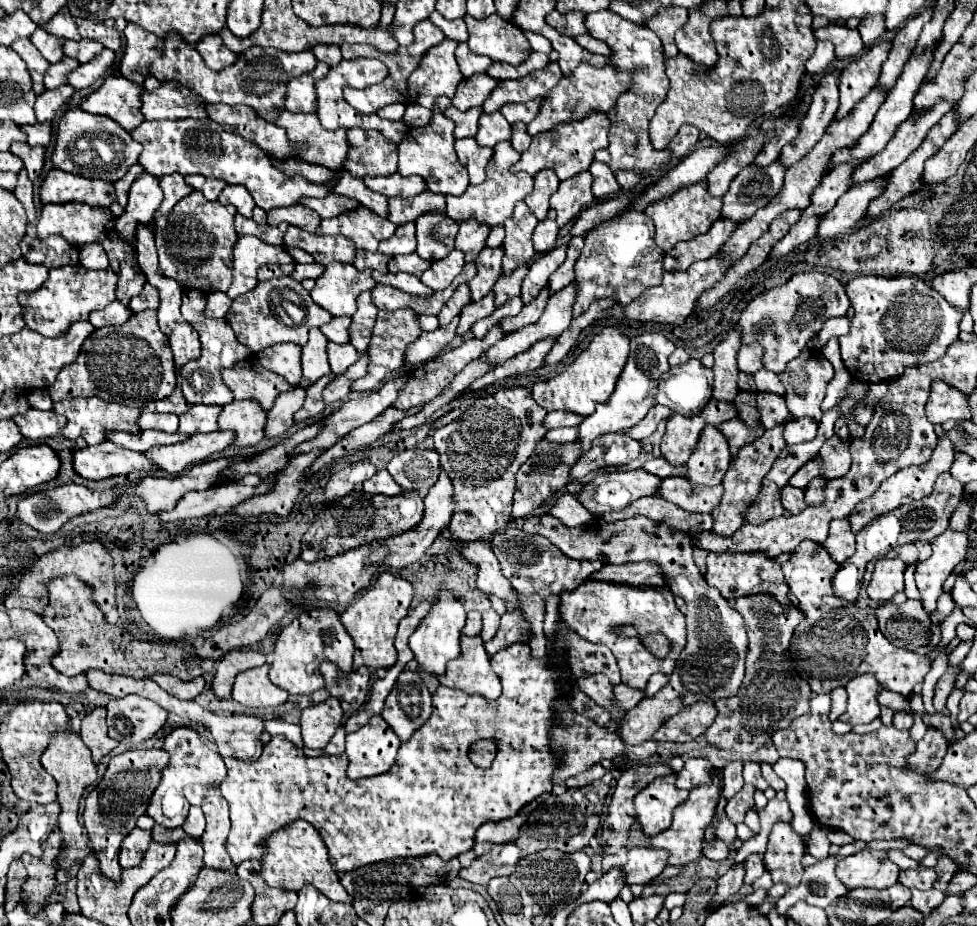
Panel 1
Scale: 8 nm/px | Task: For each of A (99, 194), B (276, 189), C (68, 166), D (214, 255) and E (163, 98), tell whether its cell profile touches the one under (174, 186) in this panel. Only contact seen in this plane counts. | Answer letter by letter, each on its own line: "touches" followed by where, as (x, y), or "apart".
A: apart
B: touches (172, 173)
C: apart
D: touches (174, 205)
E: apart

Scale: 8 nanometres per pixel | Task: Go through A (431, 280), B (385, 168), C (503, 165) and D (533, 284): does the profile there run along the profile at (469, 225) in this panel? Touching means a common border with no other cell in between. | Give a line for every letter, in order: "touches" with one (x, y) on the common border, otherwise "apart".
A: touches (462, 252)
B: apart
C: touches (477, 219)
D: apart

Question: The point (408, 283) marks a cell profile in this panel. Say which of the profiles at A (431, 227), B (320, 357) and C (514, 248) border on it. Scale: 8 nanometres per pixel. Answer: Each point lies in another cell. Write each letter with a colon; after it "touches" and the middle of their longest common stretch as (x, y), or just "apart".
A: apart
B: apart
C: apart

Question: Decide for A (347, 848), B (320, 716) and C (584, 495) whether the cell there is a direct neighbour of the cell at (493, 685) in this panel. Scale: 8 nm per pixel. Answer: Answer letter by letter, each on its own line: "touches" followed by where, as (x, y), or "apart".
A: touches (478, 693)
B: apart
C: apart

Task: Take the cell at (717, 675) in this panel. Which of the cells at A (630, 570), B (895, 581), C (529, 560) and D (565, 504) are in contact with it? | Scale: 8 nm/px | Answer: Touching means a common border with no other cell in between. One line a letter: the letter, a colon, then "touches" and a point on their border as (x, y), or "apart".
A: touches (641, 560)
B: apart
C: touches (558, 548)
D: touches (569, 526)

